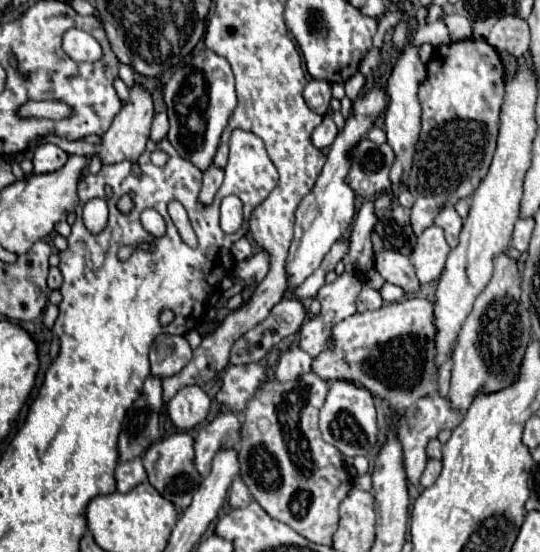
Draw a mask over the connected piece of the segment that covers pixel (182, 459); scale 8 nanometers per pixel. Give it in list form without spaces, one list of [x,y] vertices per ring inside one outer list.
[[[175,433],[175,435],[167,437],[167,439],[159,441],[159,443],[153,443],[147,449],[147,453],[143,455],[143,467],[147,471],[149,483],[165,499],[173,501],[179,507],[179,511],[183,511],[191,503],[191,499],[193,499],[199,483],[203,481],[203,477],[197,473],[195,463],[193,463],[193,457],[195,457],[193,443],[195,443],[195,439],[191,437],[191,433]]]

